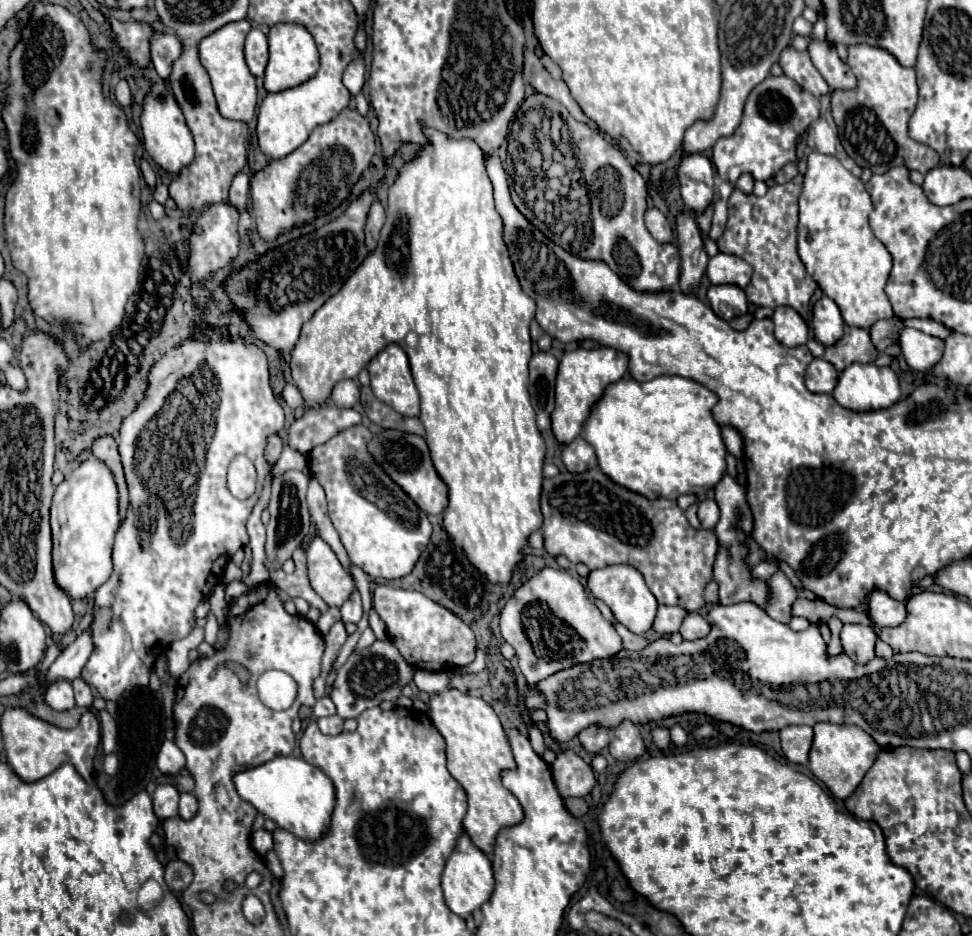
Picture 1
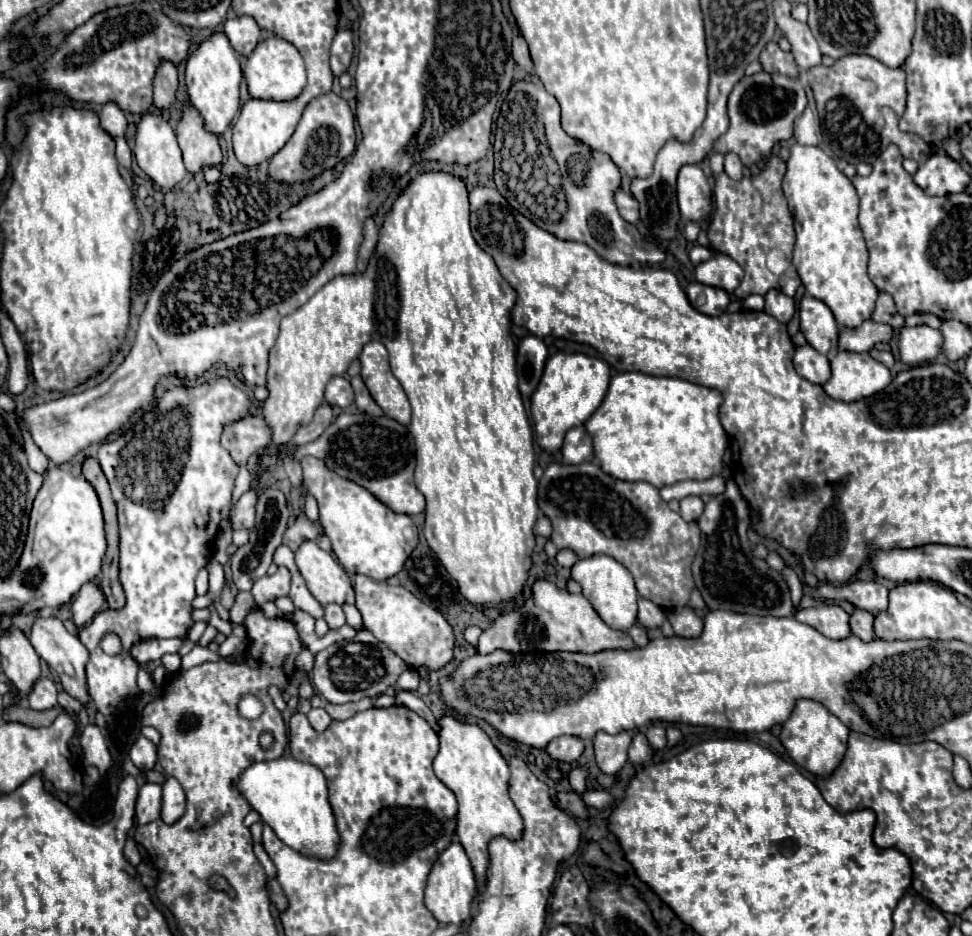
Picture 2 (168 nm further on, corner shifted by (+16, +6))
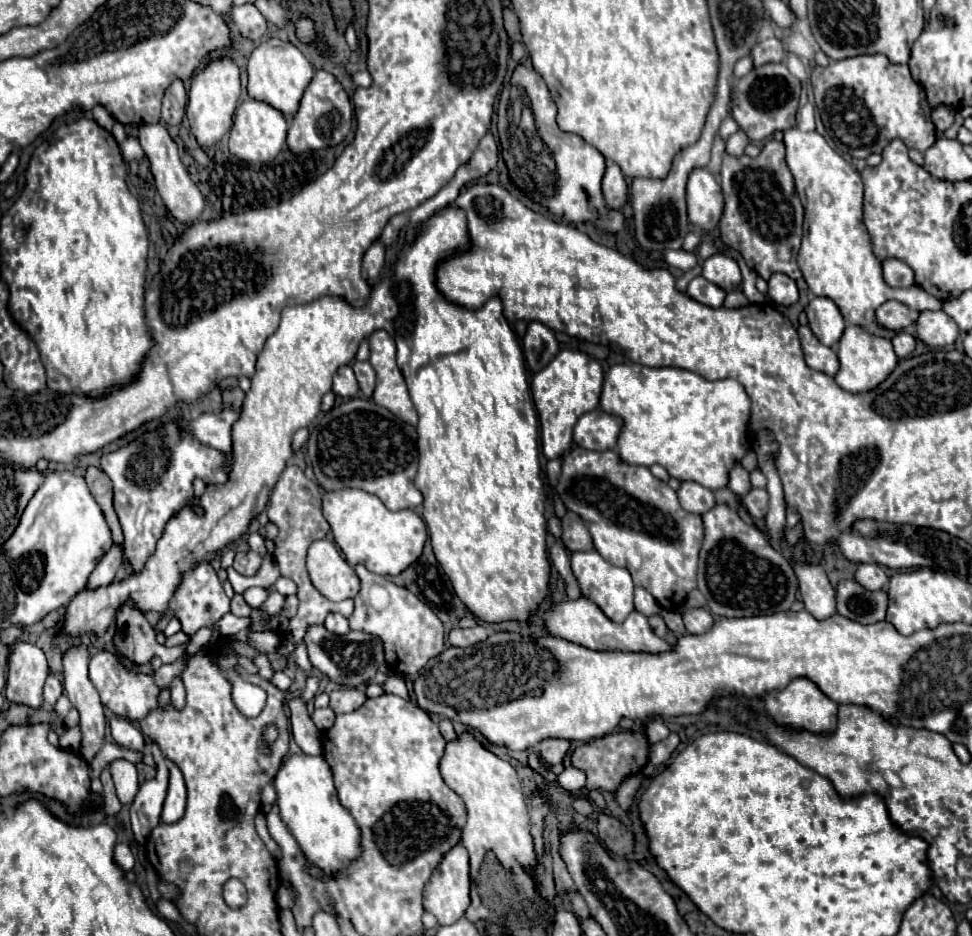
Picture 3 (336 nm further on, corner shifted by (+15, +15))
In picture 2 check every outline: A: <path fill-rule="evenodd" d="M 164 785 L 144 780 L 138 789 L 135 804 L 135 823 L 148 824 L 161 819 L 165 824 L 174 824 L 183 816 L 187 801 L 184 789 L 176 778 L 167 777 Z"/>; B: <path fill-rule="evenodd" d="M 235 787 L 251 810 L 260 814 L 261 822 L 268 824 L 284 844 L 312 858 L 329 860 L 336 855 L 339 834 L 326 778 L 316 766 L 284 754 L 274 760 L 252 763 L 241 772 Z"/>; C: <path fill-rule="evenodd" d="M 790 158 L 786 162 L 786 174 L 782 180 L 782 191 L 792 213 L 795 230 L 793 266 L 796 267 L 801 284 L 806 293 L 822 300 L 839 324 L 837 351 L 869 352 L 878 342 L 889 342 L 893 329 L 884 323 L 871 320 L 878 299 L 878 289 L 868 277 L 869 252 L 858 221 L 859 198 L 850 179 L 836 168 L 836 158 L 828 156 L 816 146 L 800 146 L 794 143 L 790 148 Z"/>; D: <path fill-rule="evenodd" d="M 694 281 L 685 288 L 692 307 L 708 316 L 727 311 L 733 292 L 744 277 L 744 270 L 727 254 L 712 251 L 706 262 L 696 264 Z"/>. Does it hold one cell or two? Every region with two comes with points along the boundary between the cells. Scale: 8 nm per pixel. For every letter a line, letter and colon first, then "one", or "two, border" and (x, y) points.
A: two, border (162, 785), (161, 802), (161, 818)
B: one
C: two, border (870, 319), (868, 318), (853, 327), (839, 325)
D: two, border (694, 280), (724, 289), (731, 296)

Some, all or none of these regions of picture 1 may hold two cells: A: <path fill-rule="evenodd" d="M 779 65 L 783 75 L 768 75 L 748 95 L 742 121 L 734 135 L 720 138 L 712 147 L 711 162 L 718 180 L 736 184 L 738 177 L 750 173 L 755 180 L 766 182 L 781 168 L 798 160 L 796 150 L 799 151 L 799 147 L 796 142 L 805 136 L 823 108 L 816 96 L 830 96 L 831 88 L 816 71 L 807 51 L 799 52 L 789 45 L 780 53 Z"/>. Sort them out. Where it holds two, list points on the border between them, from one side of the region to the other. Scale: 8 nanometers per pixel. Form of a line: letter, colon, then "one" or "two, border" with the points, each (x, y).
A: two, border (783, 75), (793, 79), (815, 96)

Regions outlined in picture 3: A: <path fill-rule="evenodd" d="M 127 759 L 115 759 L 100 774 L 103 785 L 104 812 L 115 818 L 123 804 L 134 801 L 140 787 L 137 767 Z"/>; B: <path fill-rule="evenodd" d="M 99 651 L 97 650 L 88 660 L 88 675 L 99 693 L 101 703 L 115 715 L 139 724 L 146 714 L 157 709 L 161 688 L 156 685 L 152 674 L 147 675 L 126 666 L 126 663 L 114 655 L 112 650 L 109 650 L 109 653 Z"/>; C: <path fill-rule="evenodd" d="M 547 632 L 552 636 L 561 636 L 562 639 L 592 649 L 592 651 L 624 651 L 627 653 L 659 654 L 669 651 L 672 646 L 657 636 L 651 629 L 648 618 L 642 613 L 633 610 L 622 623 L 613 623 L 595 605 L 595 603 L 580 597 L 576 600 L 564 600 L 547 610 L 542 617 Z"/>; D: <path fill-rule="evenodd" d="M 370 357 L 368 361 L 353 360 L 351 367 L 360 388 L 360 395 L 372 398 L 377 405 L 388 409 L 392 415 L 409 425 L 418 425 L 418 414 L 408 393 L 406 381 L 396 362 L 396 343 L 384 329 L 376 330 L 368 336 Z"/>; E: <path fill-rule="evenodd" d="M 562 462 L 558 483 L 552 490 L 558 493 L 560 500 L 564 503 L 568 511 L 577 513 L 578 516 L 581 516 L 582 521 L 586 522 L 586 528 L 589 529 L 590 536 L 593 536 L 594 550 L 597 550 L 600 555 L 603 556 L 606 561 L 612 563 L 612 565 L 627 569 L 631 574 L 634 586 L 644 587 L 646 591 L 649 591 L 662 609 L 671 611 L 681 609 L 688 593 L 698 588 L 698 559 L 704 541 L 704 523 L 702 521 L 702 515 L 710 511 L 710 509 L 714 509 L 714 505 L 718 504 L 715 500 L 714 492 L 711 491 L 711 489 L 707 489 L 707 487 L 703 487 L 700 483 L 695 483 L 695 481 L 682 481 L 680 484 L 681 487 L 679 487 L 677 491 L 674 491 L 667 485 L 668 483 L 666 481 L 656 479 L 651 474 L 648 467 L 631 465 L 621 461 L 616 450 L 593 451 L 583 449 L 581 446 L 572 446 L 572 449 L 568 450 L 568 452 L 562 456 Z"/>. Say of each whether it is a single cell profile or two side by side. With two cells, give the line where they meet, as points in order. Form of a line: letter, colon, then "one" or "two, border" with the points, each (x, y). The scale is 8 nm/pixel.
A: two, border (108, 765), (116, 796), (122, 804)
B: one
C: one
D: two, border (369, 361), (375, 371), (375, 385), (372, 397)
E: two, border (676, 491), (678, 502), (686, 510), (701, 516)

